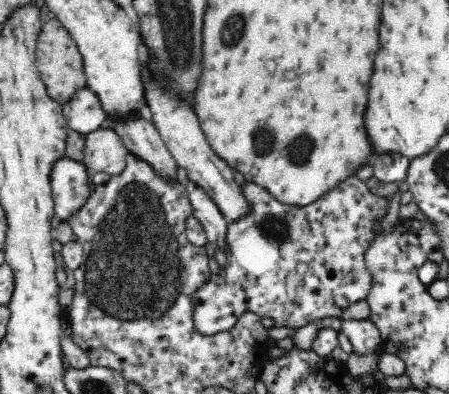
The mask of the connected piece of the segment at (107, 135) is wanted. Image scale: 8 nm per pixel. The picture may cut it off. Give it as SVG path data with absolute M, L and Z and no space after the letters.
M102 125L86 135L82 163L91 173L118 175L124 170L129 153L119 134Z

